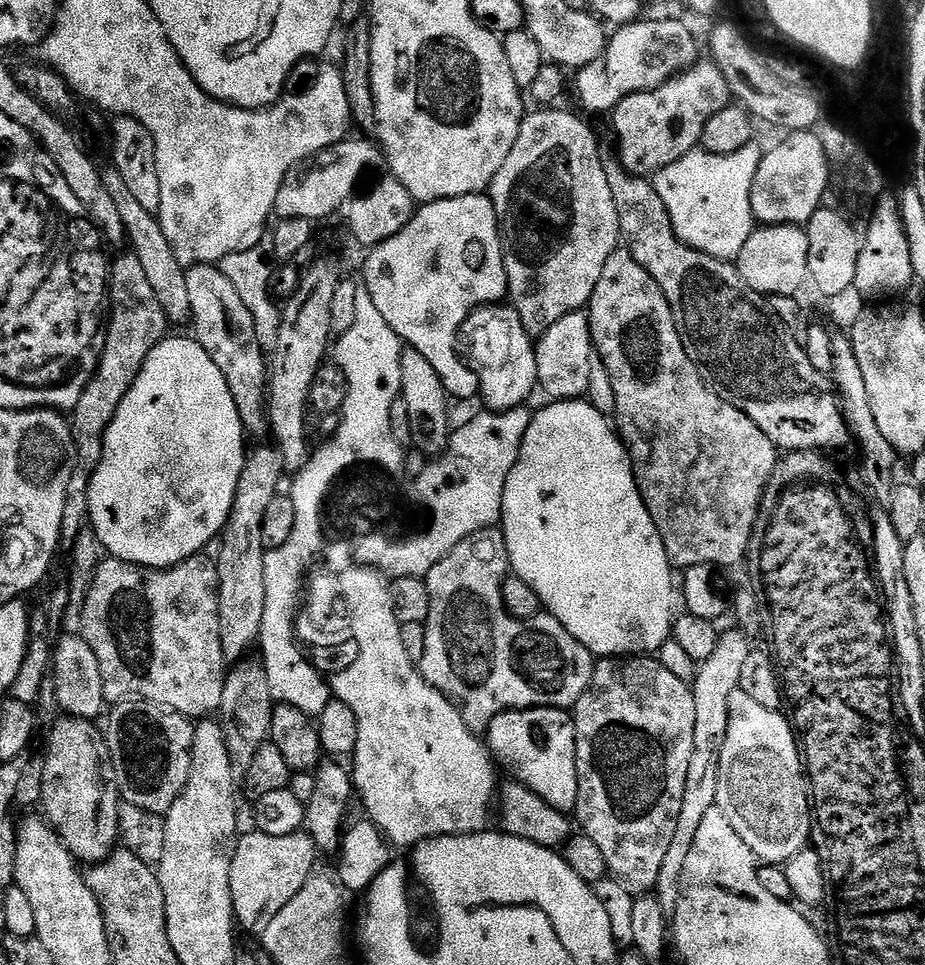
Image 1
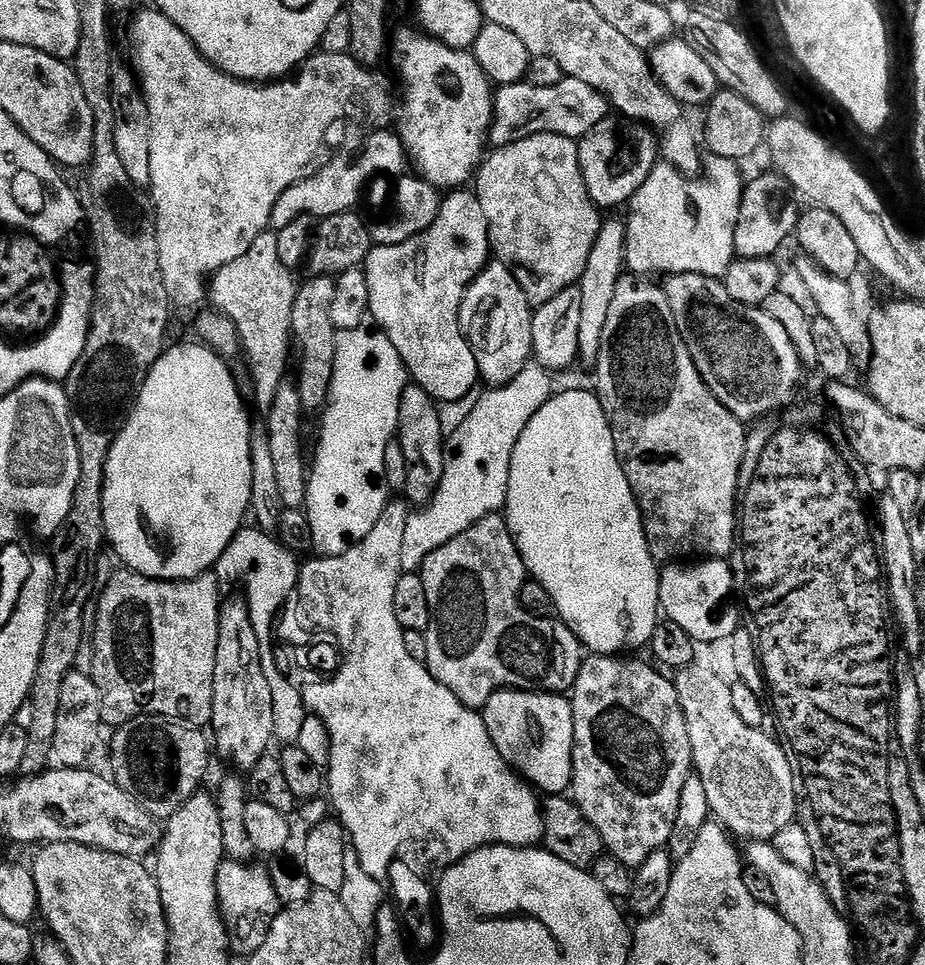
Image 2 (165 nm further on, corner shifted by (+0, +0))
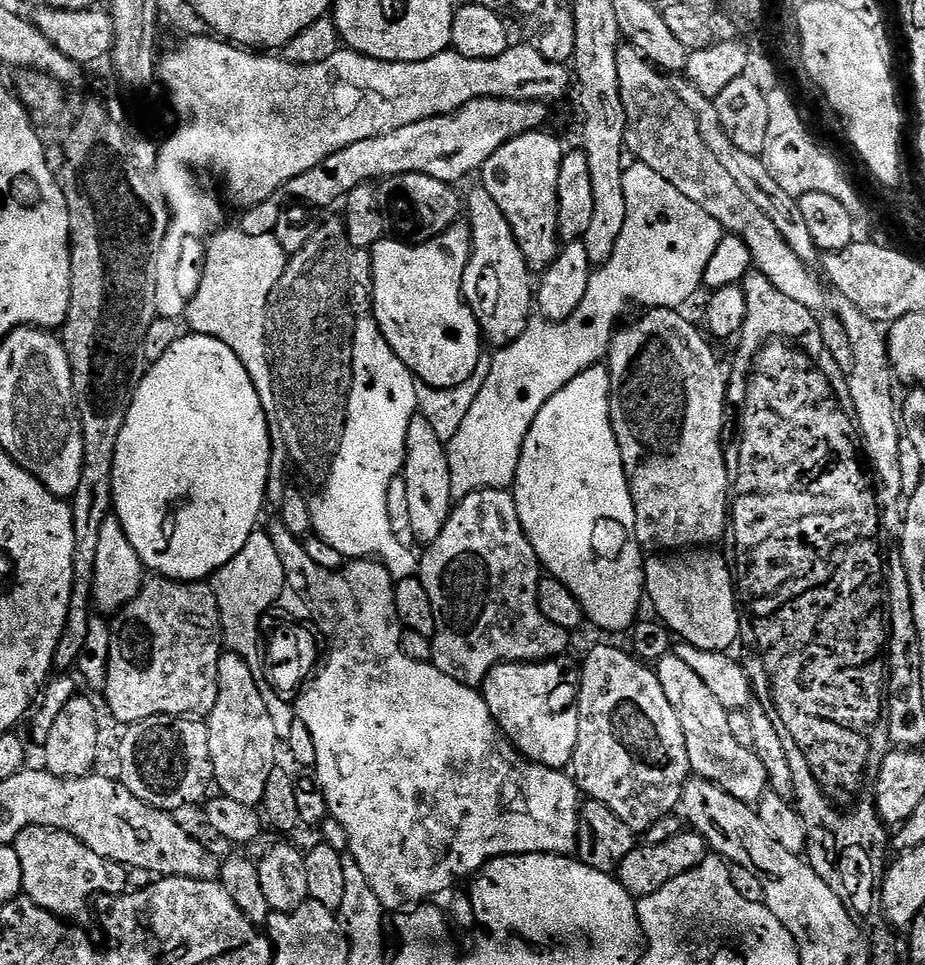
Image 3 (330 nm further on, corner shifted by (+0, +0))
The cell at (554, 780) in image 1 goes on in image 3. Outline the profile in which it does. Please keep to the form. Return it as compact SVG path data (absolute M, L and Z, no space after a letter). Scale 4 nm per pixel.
M552 658L547 662L525 662L523 664L509 664L507 662L496 665L488 672L482 685L482 695L490 714L499 724L501 732L512 741L516 751L521 756L541 764L547 768L564 770L572 763L574 746L578 742L578 689L580 673L567 664L567 659Z

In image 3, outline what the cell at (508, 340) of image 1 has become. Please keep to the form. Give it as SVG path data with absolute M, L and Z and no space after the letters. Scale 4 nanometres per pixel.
M486 194L472 204L472 256L464 271L464 299L472 309L485 341L495 346L512 343L530 323L528 307L534 304L534 288L528 285L530 269L514 238L512 228Z

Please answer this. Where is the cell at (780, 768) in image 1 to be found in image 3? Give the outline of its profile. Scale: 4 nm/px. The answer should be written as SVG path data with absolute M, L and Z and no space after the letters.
M669 654L655 661L654 671L670 706L682 722L686 738L686 750L690 758L690 769L699 779L717 784L726 794L738 798L743 804L755 805L769 791L767 770L752 748L746 748L735 741L730 732L732 721L729 709L723 708L706 690L706 682L682 662L680 656Z

